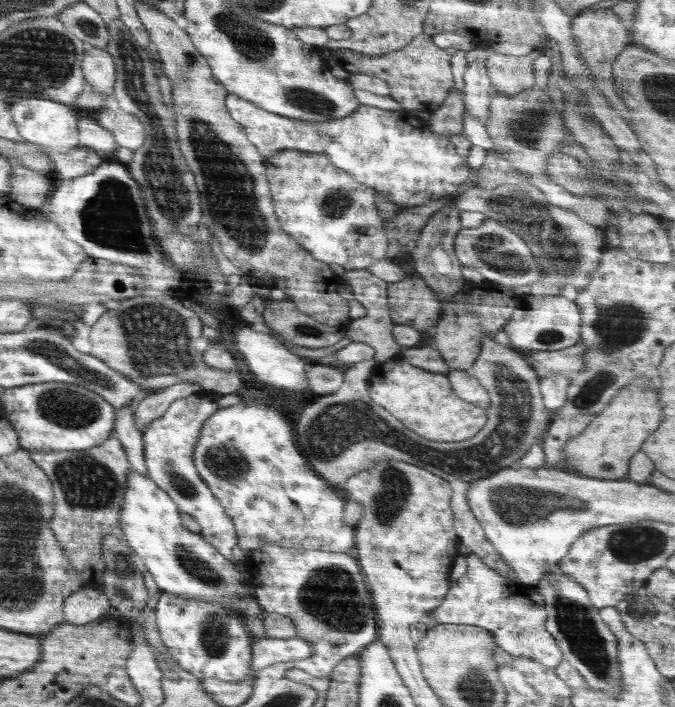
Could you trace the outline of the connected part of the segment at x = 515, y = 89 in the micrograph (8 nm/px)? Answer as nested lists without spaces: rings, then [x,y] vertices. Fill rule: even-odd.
[[[536,49],[526,56],[490,53],[485,60],[485,67],[493,86],[492,90],[513,95],[532,87],[535,84],[532,63],[541,51]]]

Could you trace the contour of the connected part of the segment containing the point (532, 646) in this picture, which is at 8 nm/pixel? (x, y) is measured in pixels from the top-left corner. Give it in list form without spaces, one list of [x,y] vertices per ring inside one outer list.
[[[470,553],[466,558],[468,572],[460,580],[450,581],[450,586],[456,588],[450,588],[444,602],[432,612],[434,623],[468,624],[484,628],[494,636],[494,644],[504,652],[533,659],[555,670],[564,661],[563,654],[556,640],[546,631],[547,611],[542,595],[534,590],[537,587],[500,576],[475,554]]]

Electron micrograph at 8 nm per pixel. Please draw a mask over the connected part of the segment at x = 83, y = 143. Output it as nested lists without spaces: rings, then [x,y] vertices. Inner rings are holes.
[[[76,118],[76,126],[78,126],[79,147],[98,150],[104,158],[114,156],[118,144],[112,132],[104,130],[92,118]]]

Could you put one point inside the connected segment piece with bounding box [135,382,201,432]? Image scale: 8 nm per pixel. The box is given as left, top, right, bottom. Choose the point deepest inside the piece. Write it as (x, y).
(153, 405)

